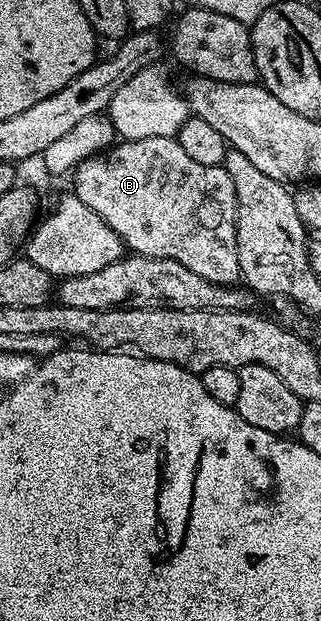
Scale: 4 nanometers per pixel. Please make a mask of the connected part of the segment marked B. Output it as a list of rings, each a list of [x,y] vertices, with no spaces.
[[[174,137],[122,139],[112,150],[78,161],[71,178],[72,191],[105,219],[130,253],[183,262],[187,270],[207,278],[207,282],[233,286],[241,280],[235,185],[224,166],[203,166],[193,161]]]

